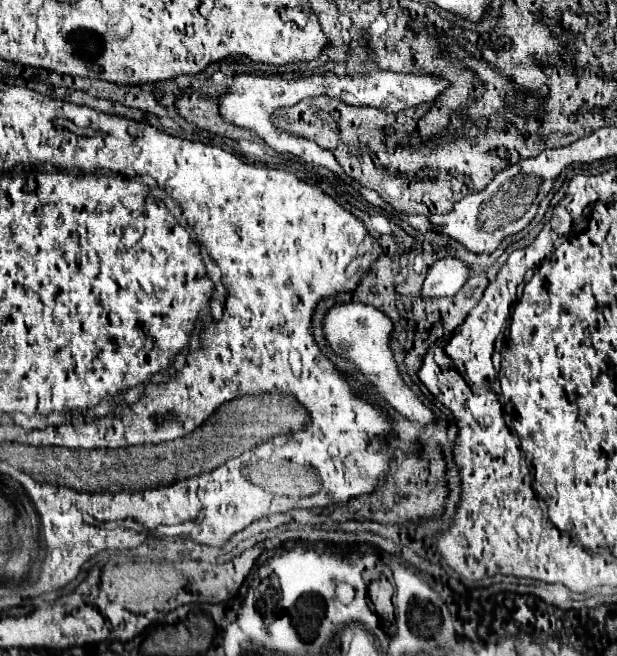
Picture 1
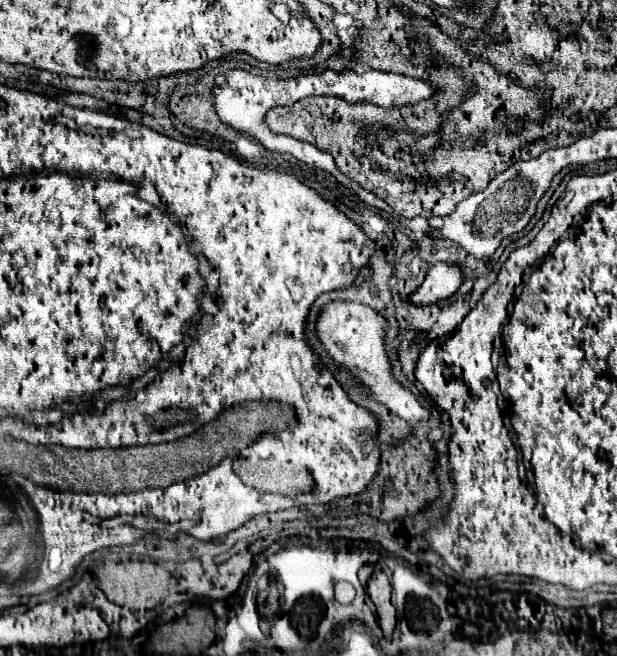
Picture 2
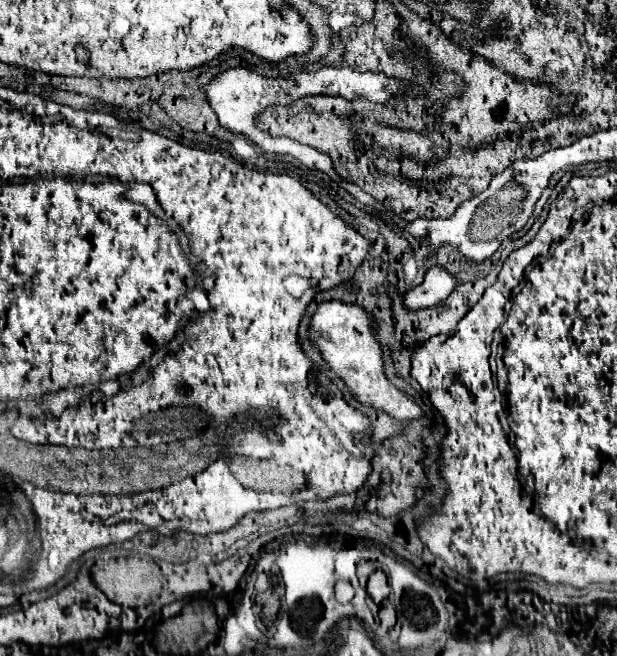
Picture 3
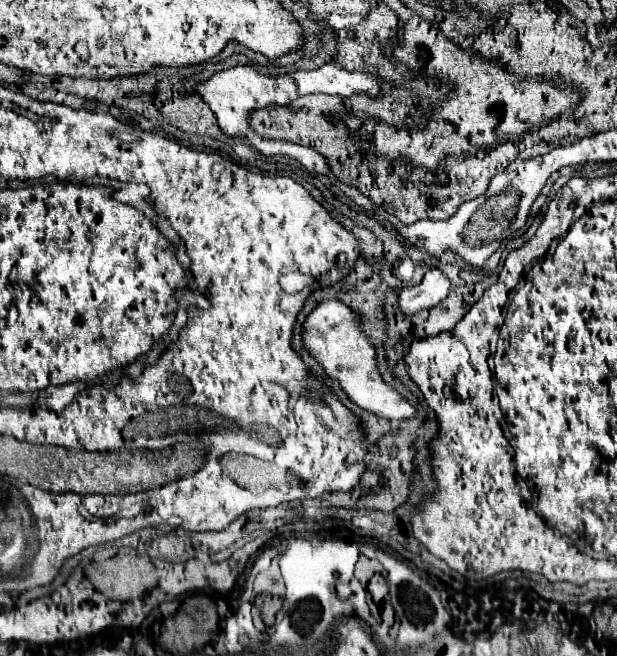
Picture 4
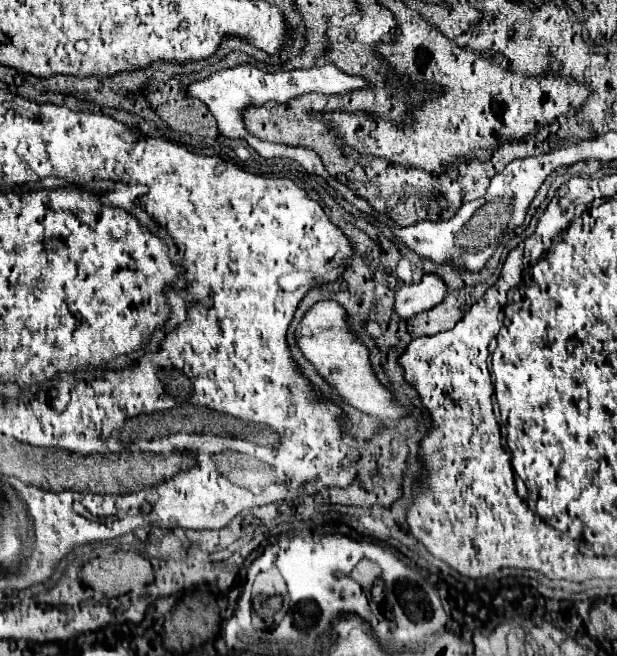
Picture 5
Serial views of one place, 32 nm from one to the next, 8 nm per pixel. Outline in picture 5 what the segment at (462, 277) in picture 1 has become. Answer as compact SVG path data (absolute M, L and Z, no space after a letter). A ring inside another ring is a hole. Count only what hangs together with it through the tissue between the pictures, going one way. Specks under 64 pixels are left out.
M424 274L418 284L404 284L396 292L396 314L416 316L428 308L434 308L448 294L448 284L438 274Z

